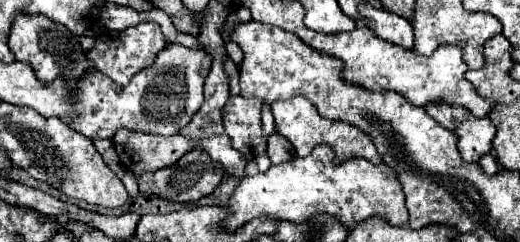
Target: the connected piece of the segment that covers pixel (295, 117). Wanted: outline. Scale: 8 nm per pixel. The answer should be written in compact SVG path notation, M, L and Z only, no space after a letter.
M292 97L288 101L276 101L276 103L272 103L272 113L274 113L274 121L276 121L276 131L294 145L298 157L307 157L317 145L328 143L336 151L338 159L364 157L372 163L382 163L380 153L376 151L372 139L366 133L358 131L354 125L320 117L316 107L310 101L306 101L304 97Z

